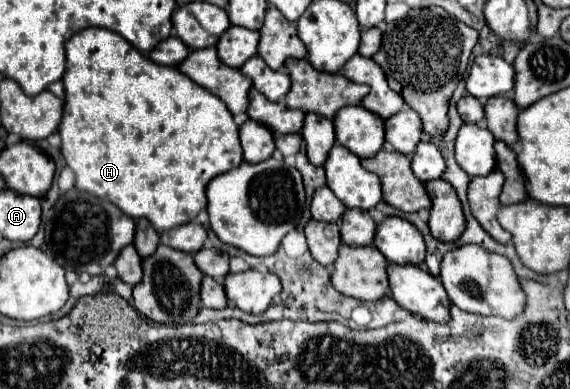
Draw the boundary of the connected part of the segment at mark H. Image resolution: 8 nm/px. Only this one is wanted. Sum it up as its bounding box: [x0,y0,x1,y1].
[58,28,242,232]

